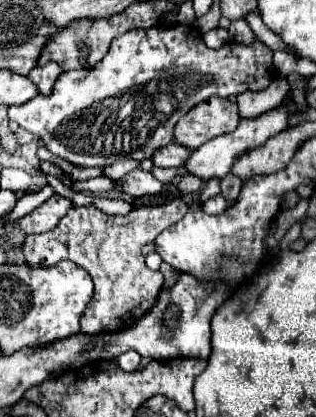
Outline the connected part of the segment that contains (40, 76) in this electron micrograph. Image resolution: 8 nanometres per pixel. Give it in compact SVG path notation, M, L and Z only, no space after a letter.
M48 62L46 66L36 66L30 70L28 78L38 86L40 94L50 94L52 88L54 88L54 82L58 80L58 76L62 74L60 66L56 62Z

